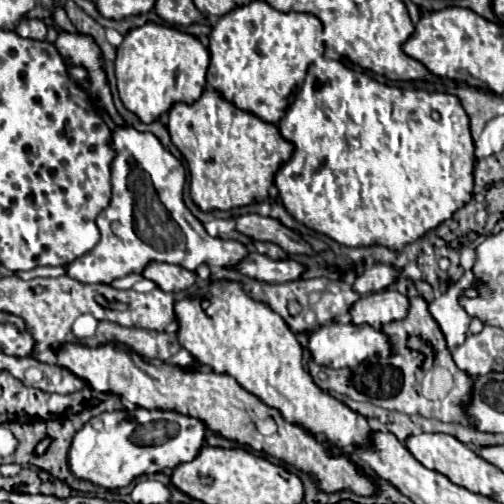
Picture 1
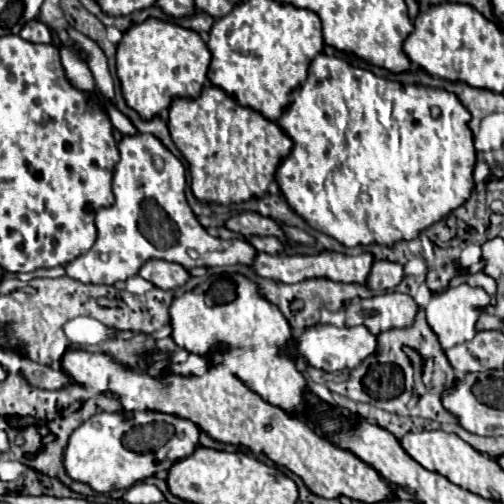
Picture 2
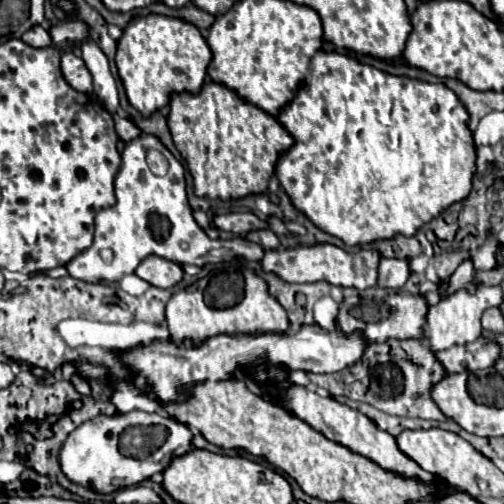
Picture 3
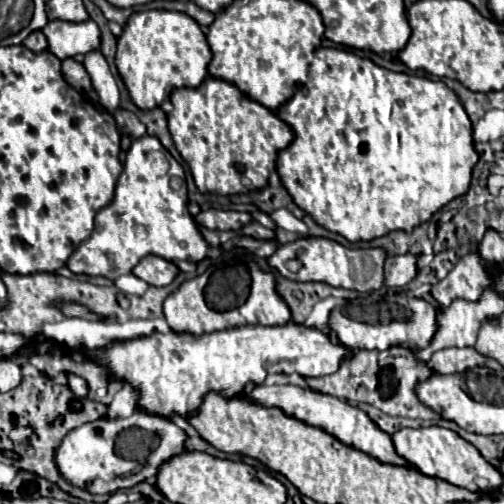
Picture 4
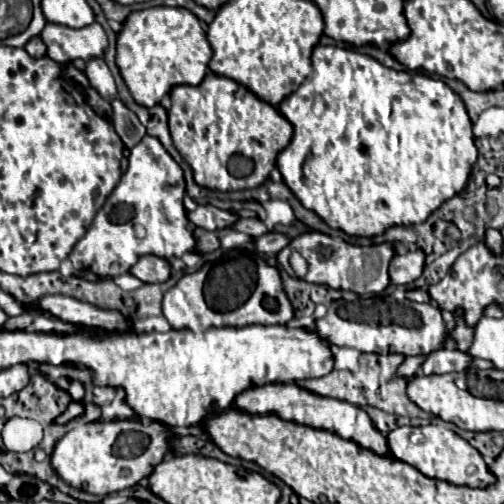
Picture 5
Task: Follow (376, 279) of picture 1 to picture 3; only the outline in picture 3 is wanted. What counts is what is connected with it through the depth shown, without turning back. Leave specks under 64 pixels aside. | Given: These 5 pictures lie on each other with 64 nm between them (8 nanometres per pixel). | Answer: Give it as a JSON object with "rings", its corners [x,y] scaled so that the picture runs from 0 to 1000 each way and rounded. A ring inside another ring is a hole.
{"rings":[[[754,512],[754,532],[750,532],[750,571],[794,571],[813,548],[810,516],[790,516],[790,512]]]}

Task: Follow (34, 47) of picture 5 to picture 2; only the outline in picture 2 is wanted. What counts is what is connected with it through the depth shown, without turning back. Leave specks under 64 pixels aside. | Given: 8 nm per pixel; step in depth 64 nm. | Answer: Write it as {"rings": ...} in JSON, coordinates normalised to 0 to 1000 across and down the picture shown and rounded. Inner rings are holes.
{"rings":[[[63,40],[63,48],[48,48],[48,56],[40,60],[40,75],[56,79],[56,83],[79,83],[79,87],[103,83],[99,56],[91,48],[83,48],[79,40]]]}

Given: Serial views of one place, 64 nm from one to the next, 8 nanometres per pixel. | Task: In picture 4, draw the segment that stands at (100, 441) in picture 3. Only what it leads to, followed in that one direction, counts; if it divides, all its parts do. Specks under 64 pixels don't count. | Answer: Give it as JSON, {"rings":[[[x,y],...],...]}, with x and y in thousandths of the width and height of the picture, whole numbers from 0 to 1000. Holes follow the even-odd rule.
{"rings":[[[270,813],[254,829],[194,829],[135,857],[111,893],[111,921],[119,940],[139,960],[183,980],[218,980],[230,972],[262,968],[274,956],[310,944],[321,921],[329,921],[341,905],[365,897],[365,877],[369,857],[341,841],[341,833],[325,833],[325,825],[294,825],[286,813]],[[262,849],[278,849],[278,873],[266,869],[234,885],[238,861]]]}

